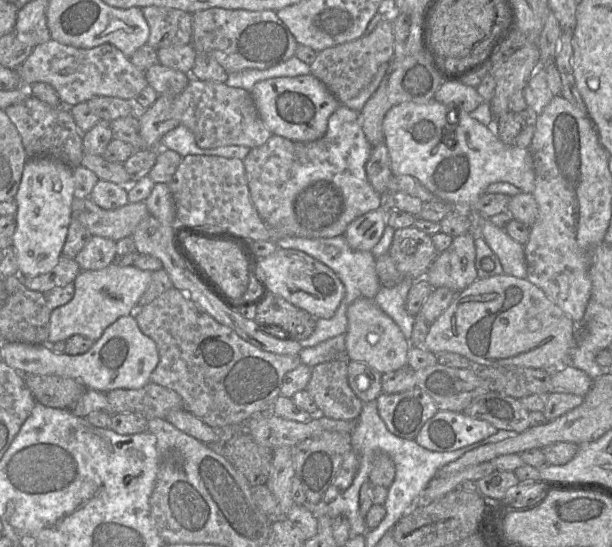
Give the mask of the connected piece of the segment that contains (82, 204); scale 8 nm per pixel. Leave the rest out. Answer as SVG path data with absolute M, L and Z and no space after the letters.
M89 197L74 198L71 218L79 221L93 236L109 238L115 242L132 236L138 224L149 215L144 201L127 203L114 209L105 210Z

